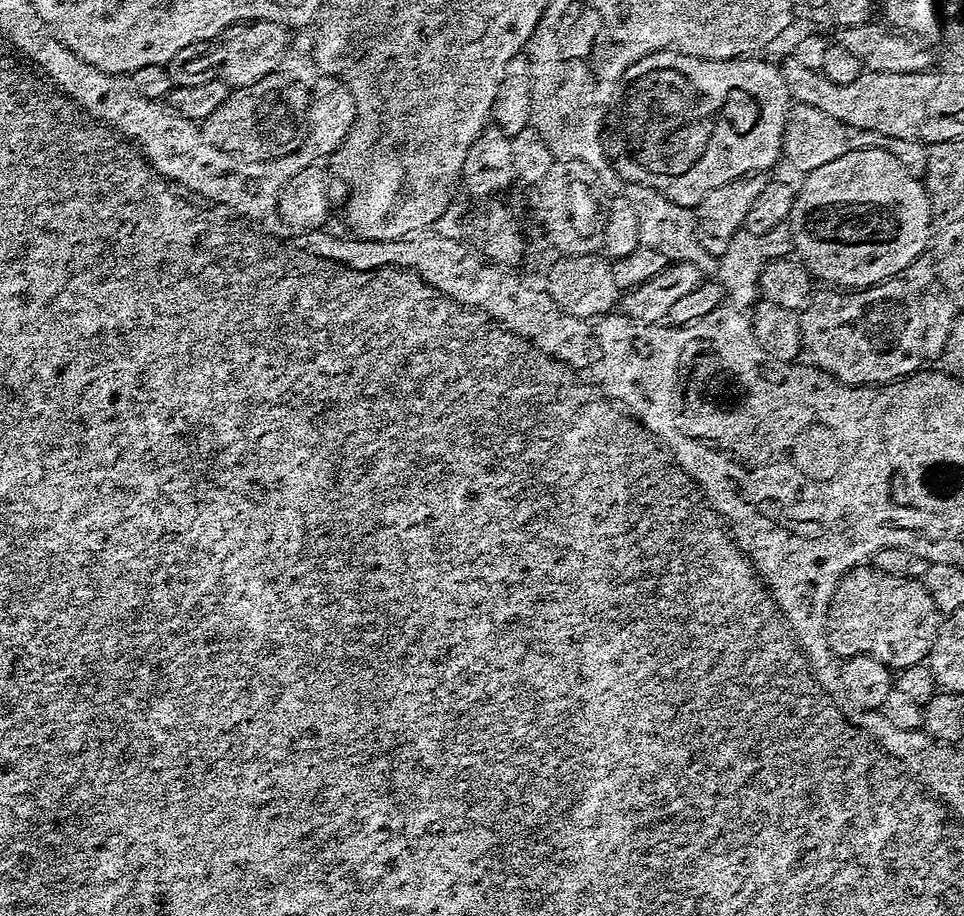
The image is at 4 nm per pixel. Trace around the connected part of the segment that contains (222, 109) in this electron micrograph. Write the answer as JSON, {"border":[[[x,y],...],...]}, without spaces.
{"border":[[[273,74],[254,82],[254,86],[231,89],[226,102],[222,102],[210,118],[199,121],[200,137],[207,144],[211,140],[266,140],[266,150],[270,150],[266,160],[277,160],[298,151],[304,141],[309,103],[310,92],[305,85],[283,74]]]}

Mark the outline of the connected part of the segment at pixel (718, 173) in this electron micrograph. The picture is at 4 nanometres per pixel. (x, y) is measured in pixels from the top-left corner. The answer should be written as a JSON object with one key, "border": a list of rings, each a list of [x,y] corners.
{"border":[[[663,48],[634,62],[624,72],[602,133],[613,173],[624,182],[650,187],[670,202],[691,210],[710,190],[718,190],[726,182],[767,173],[767,168],[774,167],[776,159],[779,161],[782,156],[790,97],[779,67],[760,59],[764,58],[703,60]]]}

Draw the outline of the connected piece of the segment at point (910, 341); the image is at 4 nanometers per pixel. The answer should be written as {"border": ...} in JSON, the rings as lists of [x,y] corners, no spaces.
{"border":[[[903,279],[885,280],[871,288],[852,290],[845,294],[840,290],[817,291],[808,307],[799,313],[800,339],[807,359],[815,367],[836,377],[843,384],[853,386],[879,386],[891,384],[912,375],[924,360],[922,350],[922,306],[917,293],[911,292]]]}

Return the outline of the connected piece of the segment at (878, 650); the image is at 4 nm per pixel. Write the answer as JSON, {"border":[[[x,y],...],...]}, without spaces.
{"border":[[[861,566],[841,580],[828,606],[828,644],[837,657],[873,656],[899,670],[927,657],[941,619],[921,581],[894,578],[871,566]]]}

